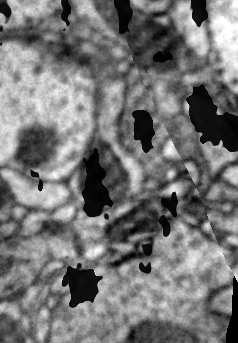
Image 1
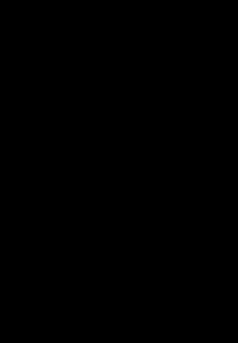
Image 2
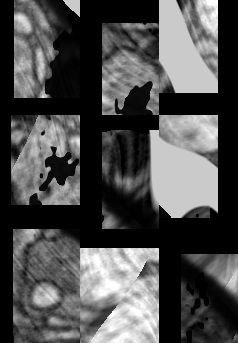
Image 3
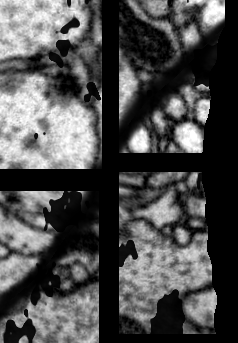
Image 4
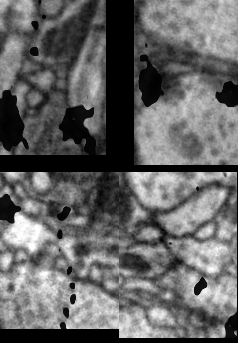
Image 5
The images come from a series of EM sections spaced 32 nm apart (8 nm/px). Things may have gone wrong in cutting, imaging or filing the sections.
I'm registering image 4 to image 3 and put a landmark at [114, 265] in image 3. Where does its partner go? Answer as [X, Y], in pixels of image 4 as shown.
[42, 17]

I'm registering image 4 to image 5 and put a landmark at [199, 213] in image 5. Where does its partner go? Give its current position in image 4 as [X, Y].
[1, 226]

